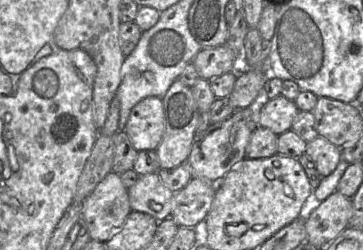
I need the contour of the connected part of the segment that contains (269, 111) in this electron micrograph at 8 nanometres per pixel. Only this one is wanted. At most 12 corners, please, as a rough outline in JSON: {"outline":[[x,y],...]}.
{"outline":[[282,94],[256,105],[256,125],[280,135],[299,111]]}

